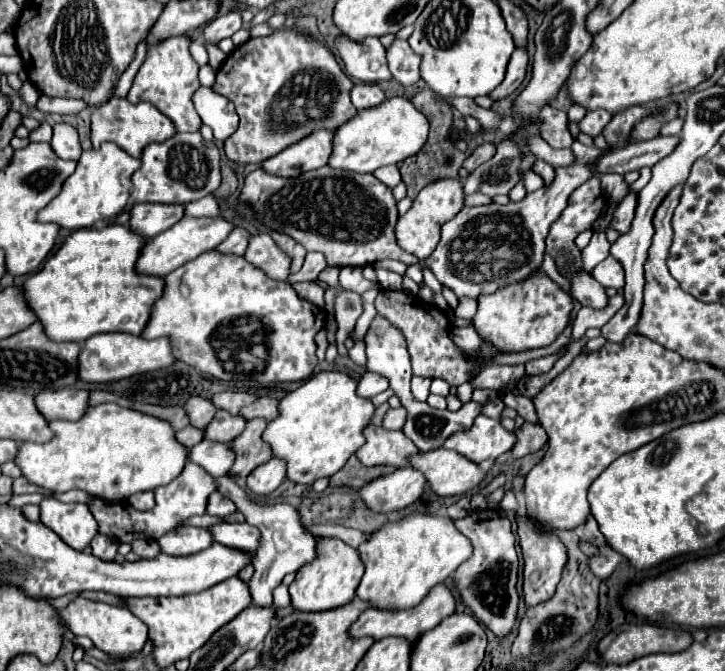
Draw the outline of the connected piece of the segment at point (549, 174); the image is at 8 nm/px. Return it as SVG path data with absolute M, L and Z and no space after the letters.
M536 161L534 171L544 179L544 183L546 183L546 185L550 185L550 183L554 181L554 167L552 167L552 165L548 165L546 161Z

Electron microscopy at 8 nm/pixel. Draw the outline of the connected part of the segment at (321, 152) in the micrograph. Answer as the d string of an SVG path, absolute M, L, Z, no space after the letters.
M318 129L298 141L298 145L290 145L290 149L278 153L278 157L270 157L262 167L282 177L298 177L300 173L324 167L332 153L334 133L334 129Z

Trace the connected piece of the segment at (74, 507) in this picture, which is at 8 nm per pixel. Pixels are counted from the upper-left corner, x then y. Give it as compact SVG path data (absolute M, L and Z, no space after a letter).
M44 499L40 503L40 521L76 551L84 551L98 533L98 525L84 503L60 503L56 499Z

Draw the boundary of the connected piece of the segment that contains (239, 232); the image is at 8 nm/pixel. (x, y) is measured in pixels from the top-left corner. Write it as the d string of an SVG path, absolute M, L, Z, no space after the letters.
M236 227L230 237L218 245L218 251L220 253L234 253L234 255L244 255L246 253L246 247L248 247L248 239L250 239L250 233L242 227Z

